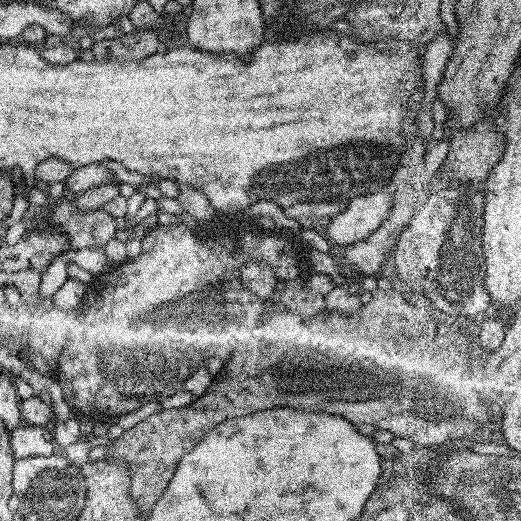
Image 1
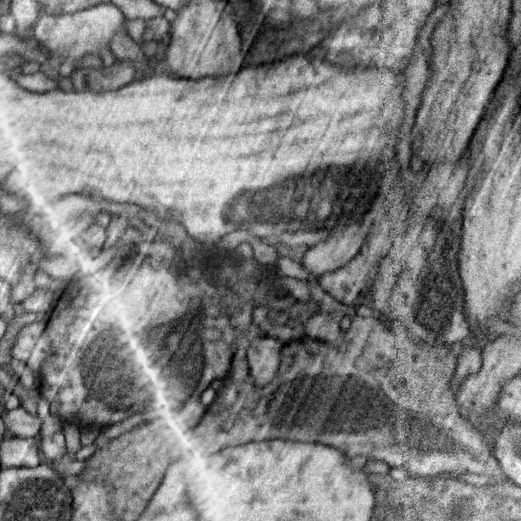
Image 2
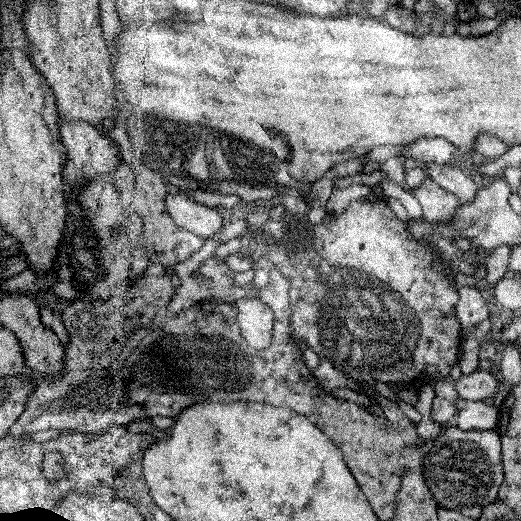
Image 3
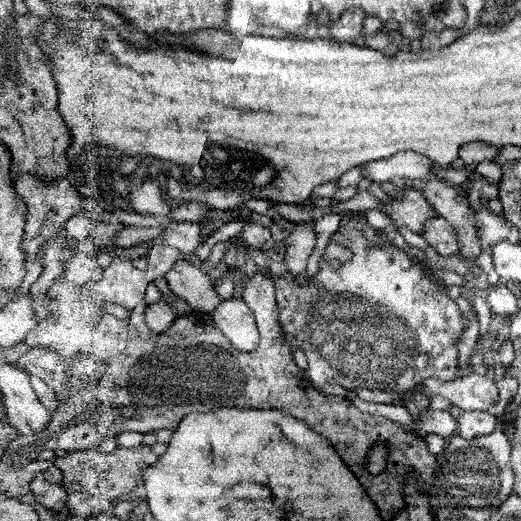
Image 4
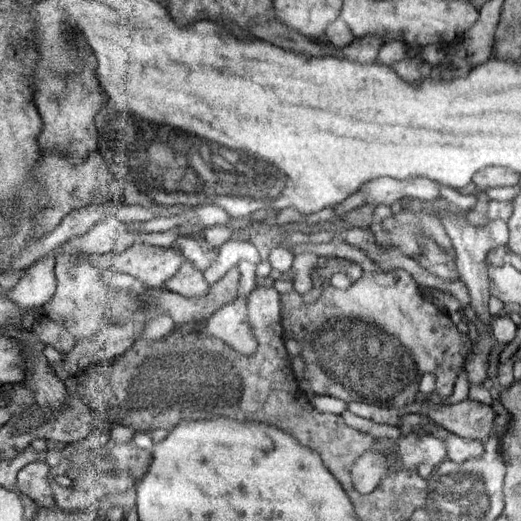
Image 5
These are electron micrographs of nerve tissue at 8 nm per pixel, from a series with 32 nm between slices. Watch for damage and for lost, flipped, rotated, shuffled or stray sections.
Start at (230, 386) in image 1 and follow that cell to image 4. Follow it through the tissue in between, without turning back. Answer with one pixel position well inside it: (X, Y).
(155, 379)

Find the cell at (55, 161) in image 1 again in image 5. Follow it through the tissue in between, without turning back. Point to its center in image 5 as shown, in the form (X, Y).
(496, 177)

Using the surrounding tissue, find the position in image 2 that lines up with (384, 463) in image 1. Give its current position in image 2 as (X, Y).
(378, 492)

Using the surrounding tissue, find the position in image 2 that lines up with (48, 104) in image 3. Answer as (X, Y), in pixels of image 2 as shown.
(477, 148)

